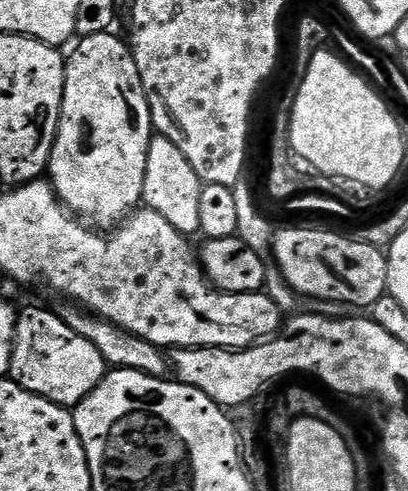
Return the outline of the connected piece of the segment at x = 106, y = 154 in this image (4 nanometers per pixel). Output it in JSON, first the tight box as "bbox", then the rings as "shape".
{"bbox":[47,31,154,230],"shape":[[[112,31],[91,34],[76,41],[77,49],[65,61],[63,106],[57,137],[51,150],[47,179],[70,212],[101,230],[112,230],[125,223],[142,203],[143,174],[147,170],[147,150],[154,138],[149,103],[135,66],[133,49]]]}

